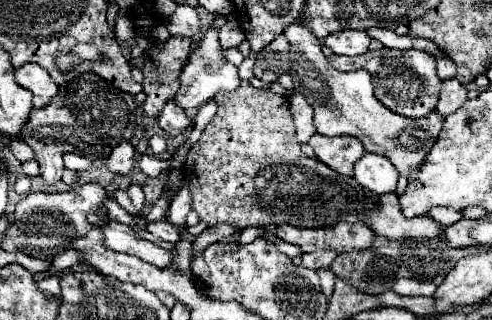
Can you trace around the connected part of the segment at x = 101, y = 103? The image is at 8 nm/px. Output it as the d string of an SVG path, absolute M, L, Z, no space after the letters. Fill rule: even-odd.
M84 73L68 81L64 87L60 87L58 95L52 99L48 107L32 111L32 121L28 119L20 139L28 143L36 153L40 163L40 177L46 183L58 183L64 169L62 163L64 153L78 153L90 161L108 157L116 145L132 141L136 127L138 123L134 97L116 87L110 87L110 83L98 79L98 75L94 73ZM62 129L72 129L74 137L64 139L60 135Z

